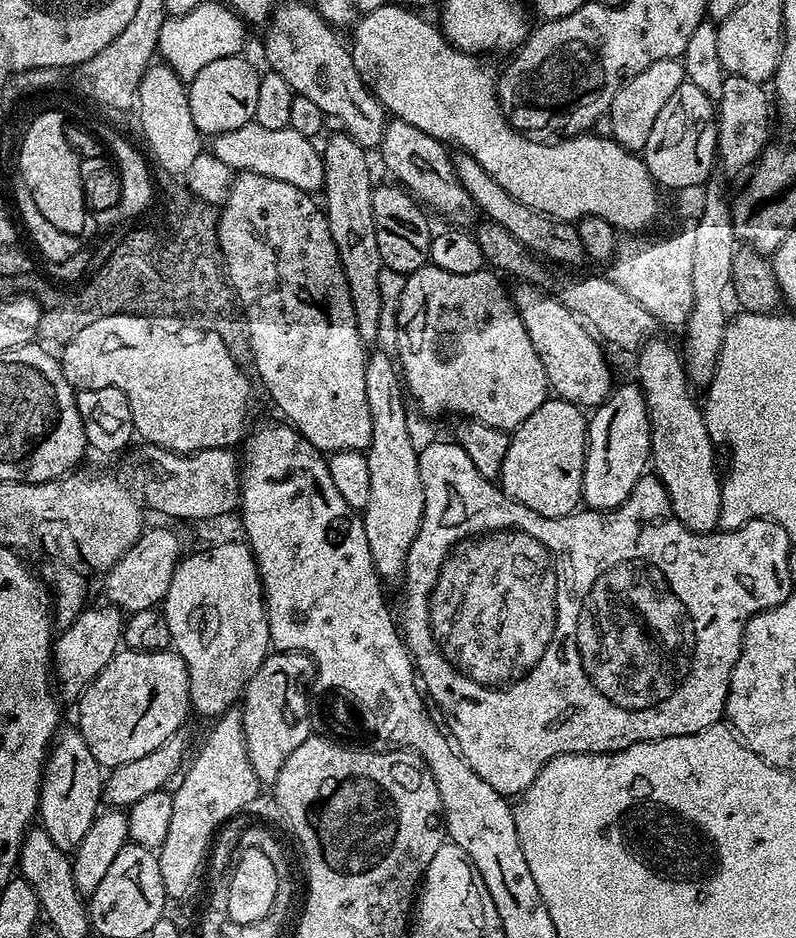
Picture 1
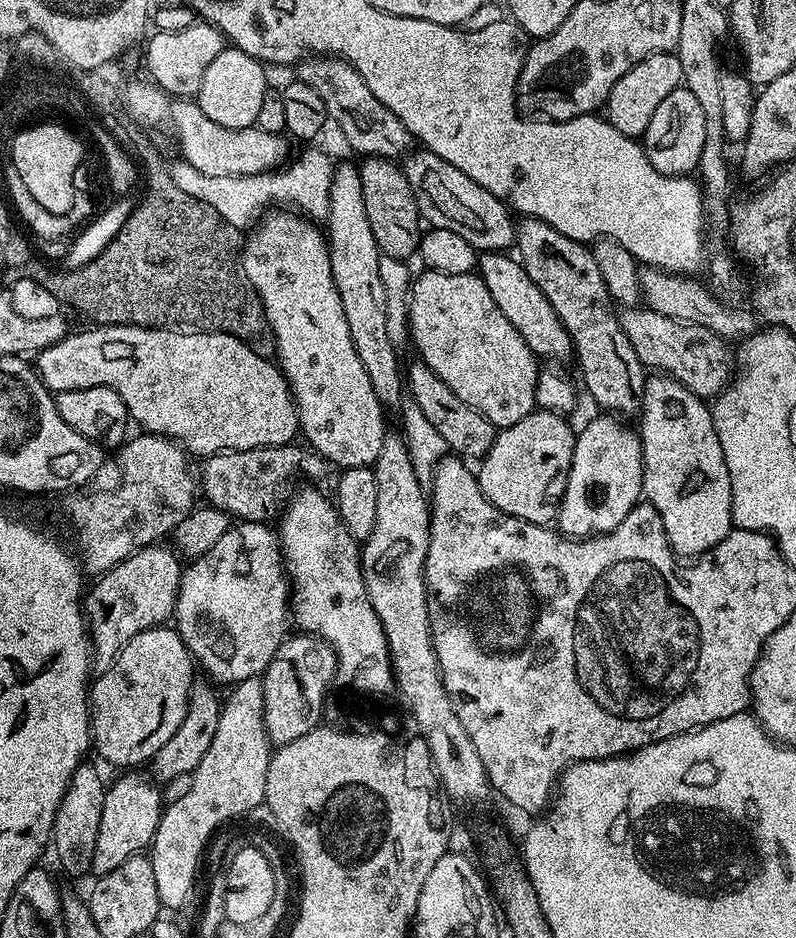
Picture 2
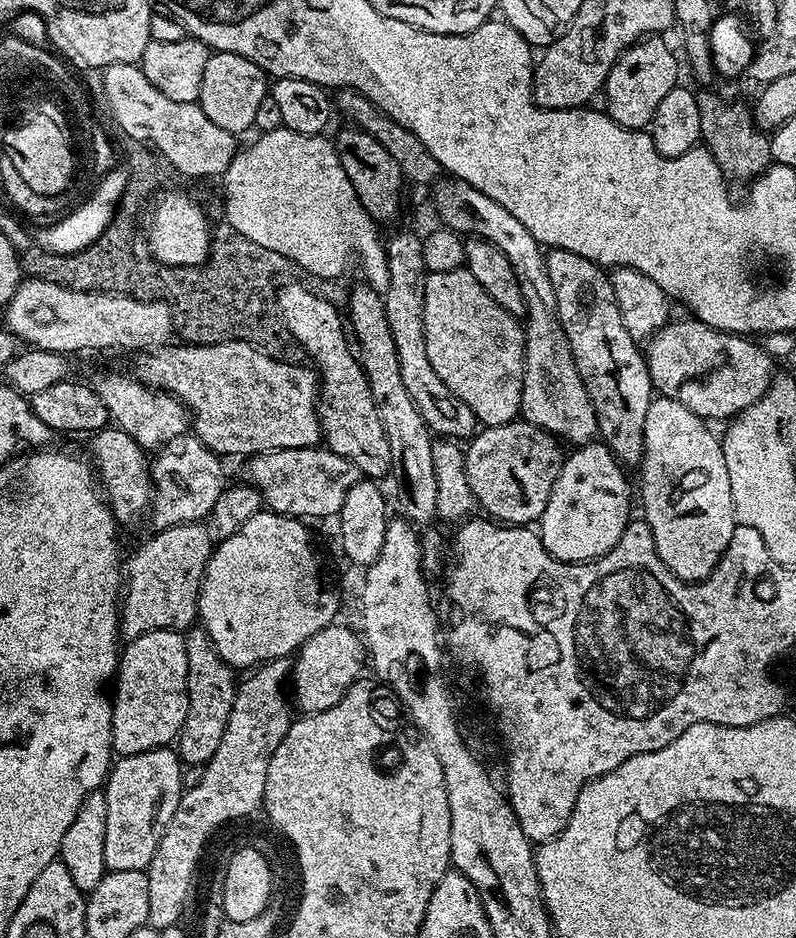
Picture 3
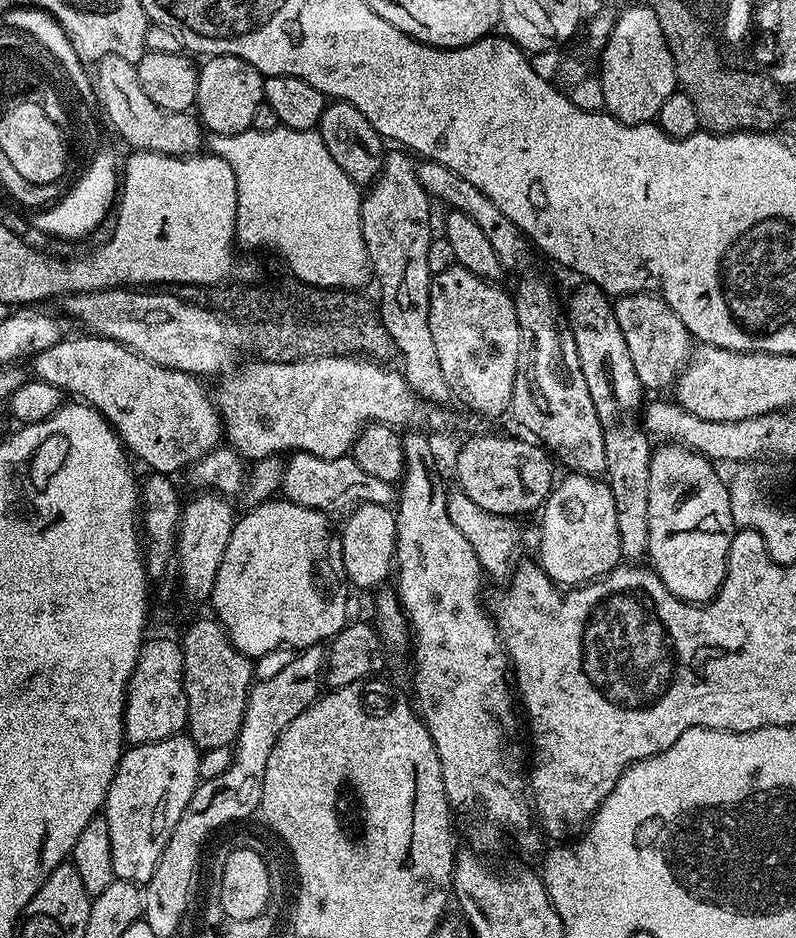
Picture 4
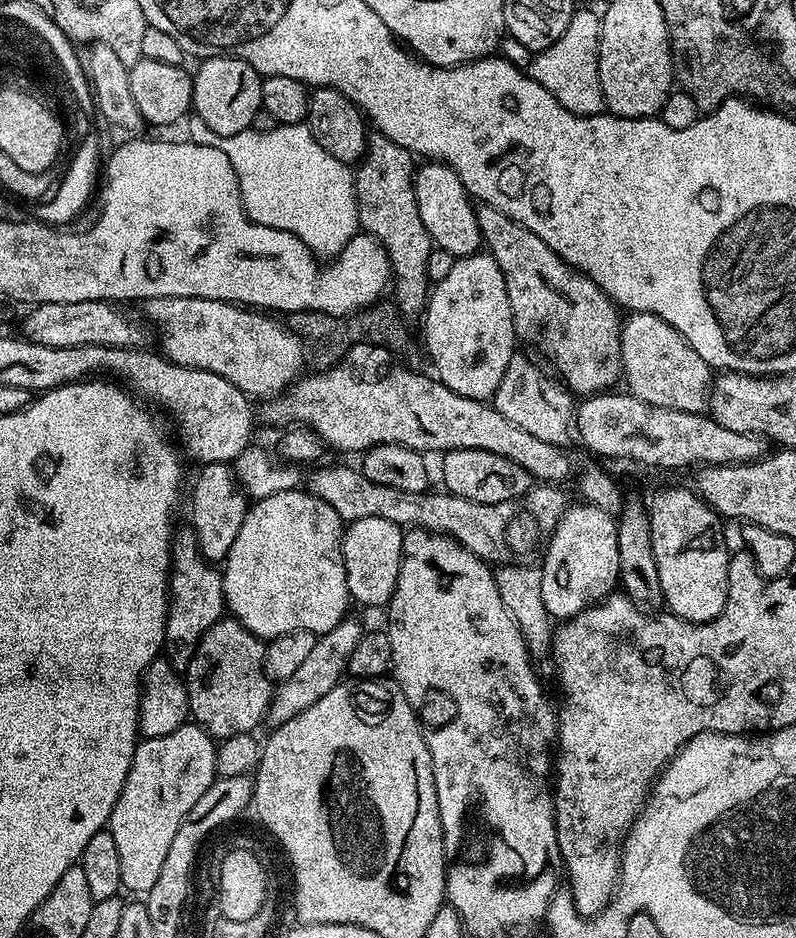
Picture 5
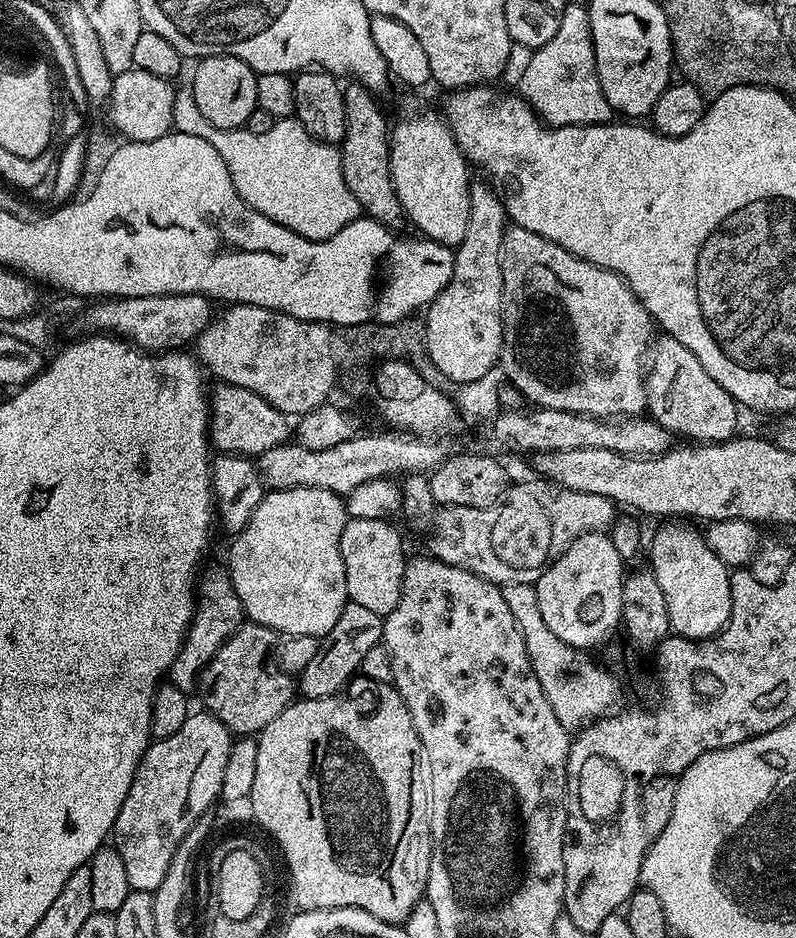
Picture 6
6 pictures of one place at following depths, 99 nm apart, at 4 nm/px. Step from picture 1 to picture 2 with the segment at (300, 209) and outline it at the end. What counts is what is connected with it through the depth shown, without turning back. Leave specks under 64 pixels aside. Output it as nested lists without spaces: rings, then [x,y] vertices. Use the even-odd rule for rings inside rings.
[[[269,215],[247,233],[242,249],[242,274],[264,304],[265,319],[276,341],[278,367],[292,387],[296,412],[300,415],[300,432],[309,440],[311,451],[324,457],[329,465],[337,464],[340,470],[372,468],[386,435],[386,410],[378,402],[366,370],[362,370],[358,350],[354,350],[350,326],[346,326],[346,310],[342,308],[342,298],[332,277],[325,233],[321,229],[319,232],[312,225],[315,223],[303,215],[288,215],[292,216]]]

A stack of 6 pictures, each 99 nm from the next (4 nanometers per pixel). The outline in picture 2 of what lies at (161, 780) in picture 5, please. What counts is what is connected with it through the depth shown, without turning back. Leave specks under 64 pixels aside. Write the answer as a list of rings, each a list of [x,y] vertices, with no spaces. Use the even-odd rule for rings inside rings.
[[[120,774],[116,781],[107,785],[102,802],[102,822],[98,822],[98,840],[94,842],[92,872],[97,877],[118,870],[122,862],[131,856],[139,856],[151,845],[160,821],[162,803],[157,785],[144,776]]]

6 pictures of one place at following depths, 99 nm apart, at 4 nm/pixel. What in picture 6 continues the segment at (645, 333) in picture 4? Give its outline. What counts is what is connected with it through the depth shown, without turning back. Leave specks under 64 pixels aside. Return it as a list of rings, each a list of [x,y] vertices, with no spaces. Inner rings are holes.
[[[664,334],[655,341],[650,352],[650,367],[646,372],[644,388],[648,391],[647,411],[651,419],[659,422],[675,437],[686,436],[690,442],[720,444],[737,435],[736,411],[738,405],[710,374],[674,337]]]

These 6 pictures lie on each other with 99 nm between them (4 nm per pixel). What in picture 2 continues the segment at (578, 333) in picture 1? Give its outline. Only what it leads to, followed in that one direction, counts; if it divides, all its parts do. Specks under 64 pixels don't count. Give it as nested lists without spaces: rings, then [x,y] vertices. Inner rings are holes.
[[[507,251],[502,252],[482,252],[478,256],[478,274],[482,282],[486,282],[486,290],[490,290],[490,298],[494,298],[494,303],[502,314],[506,314],[506,319],[510,321],[510,326],[522,334],[526,346],[537,358],[543,358],[548,362],[564,362],[564,359],[573,355],[572,339],[562,326],[558,314],[550,306],[546,294],[530,282],[530,274],[526,274],[524,265],[520,263],[515,255]]]

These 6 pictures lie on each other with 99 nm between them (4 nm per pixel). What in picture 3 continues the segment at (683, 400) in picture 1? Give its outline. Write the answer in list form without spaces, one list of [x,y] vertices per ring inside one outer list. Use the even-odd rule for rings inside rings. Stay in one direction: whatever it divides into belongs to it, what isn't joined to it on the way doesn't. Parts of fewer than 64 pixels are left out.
[[[657,395],[653,399],[650,410],[646,410],[646,426],[644,427],[644,459],[638,465],[640,471],[640,488],[638,484],[638,500],[644,503],[643,519],[650,526],[654,546],[658,550],[658,558],[662,558],[664,565],[669,568],[678,579],[685,582],[699,582],[705,580],[711,572],[716,569],[716,563],[722,558],[722,554],[727,550],[730,538],[736,529],[736,515],[734,514],[734,502],[730,494],[730,470],[726,470],[726,458],[724,457],[724,446],[719,435],[716,436],[708,428],[703,416],[694,414],[694,410],[686,410],[682,402],[674,402],[670,398]]]

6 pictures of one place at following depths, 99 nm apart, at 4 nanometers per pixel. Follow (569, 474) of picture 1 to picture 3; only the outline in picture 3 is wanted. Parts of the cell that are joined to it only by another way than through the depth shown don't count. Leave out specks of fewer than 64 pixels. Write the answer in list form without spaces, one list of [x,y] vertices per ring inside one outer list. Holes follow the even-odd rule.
[[[523,418],[493,428],[481,427],[467,441],[464,453],[466,478],[477,505],[505,525],[535,525],[546,510],[546,502],[566,459],[560,447],[561,441],[552,433]]]

